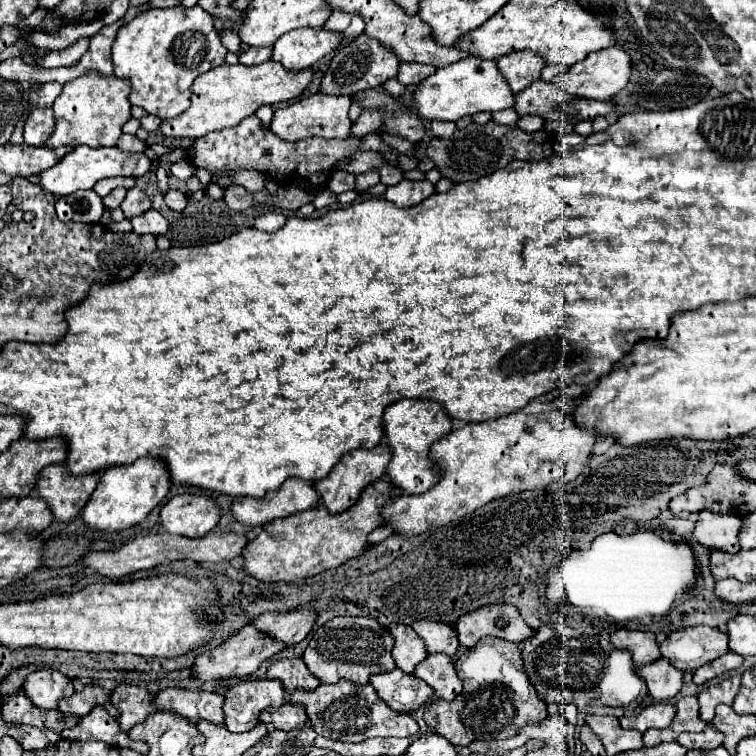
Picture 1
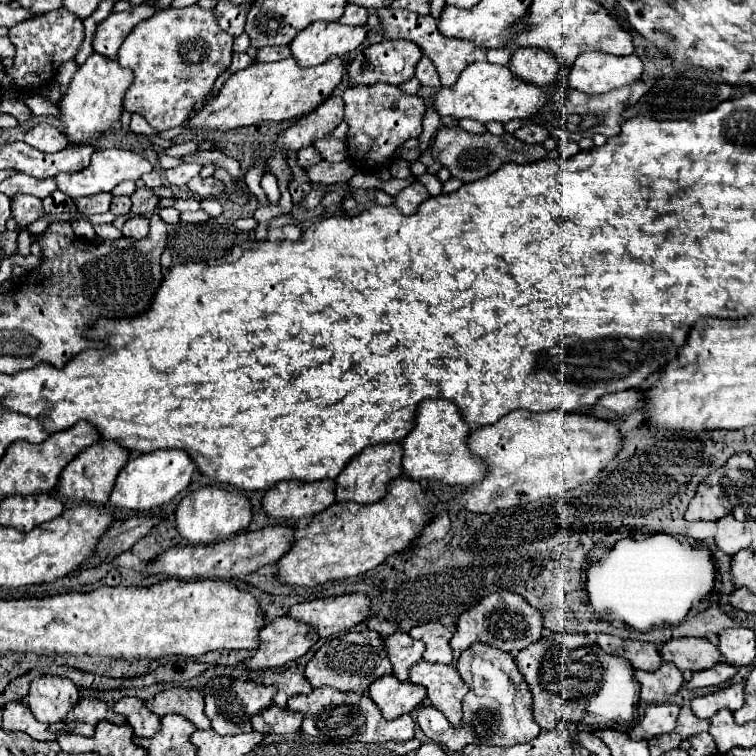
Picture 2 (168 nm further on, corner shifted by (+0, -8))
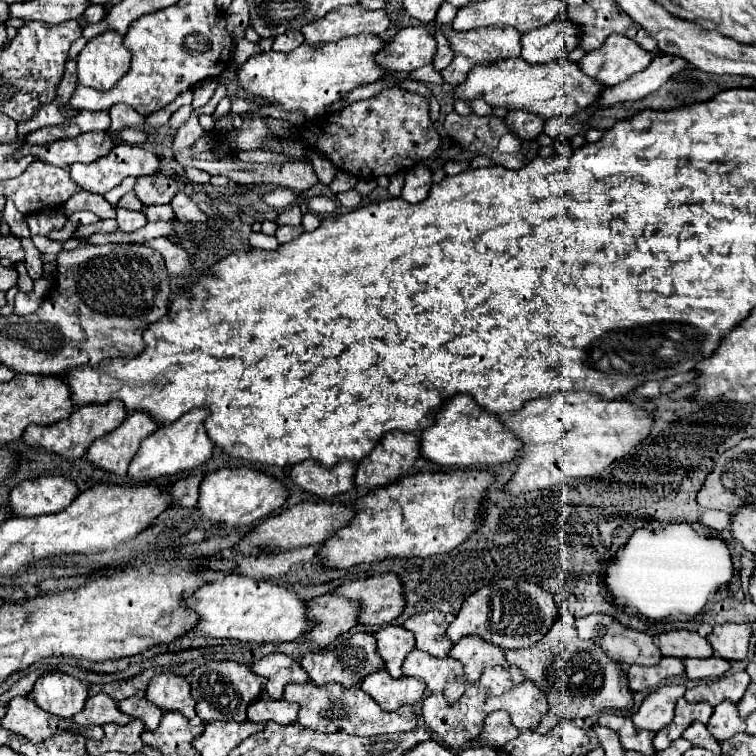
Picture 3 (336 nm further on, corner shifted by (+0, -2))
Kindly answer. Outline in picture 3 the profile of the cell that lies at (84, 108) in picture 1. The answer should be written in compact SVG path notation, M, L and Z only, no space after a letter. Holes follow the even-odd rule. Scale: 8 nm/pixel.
M107 31L95 41L87 41L77 57L77 85L93 87L97 91L115 87L115 83L127 75L131 65L131 53L121 41L123 37L115 31Z

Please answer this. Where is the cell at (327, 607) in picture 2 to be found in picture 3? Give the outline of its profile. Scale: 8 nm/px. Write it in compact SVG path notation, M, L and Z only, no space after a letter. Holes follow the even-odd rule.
M383 573L369 579L347 581L333 595L359 603L357 621L361 625L387 625L403 611L403 593L397 575Z

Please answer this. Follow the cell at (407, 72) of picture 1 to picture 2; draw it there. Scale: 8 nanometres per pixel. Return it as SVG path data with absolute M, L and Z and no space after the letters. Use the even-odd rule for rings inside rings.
M421 57L417 71L415 71L415 77L421 81L421 85L439 87L439 75L437 75L437 69L429 57Z

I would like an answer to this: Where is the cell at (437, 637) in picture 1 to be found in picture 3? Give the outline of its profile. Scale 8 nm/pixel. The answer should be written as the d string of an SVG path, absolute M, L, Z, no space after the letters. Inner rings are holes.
M441 611L413 615L403 625L415 633L417 649L421 649L433 657L447 657L449 655L449 649L453 647L453 643L445 635L449 623L445 621L445 615Z

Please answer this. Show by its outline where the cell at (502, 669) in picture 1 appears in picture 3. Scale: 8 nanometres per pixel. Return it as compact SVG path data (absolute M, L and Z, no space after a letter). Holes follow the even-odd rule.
M469 635L451 647L449 657L455 657L465 665L467 689L465 689L463 697L453 707L449 707L441 693L431 694L429 697L425 697L423 707L421 707L421 717L423 717L425 727L437 739L441 739L447 747L457 749L457 747L465 745L467 741L475 739L485 727L485 717L493 711L509 713L511 723L517 729L535 729L539 725L539 721L545 717L549 705L547 705L543 691L533 687L533 683L529 679L525 679L523 673L515 665L507 663L503 649L499 649L479 637Z

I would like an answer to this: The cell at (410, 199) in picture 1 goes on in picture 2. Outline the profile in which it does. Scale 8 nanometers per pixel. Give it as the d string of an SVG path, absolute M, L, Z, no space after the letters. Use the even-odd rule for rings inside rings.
M415 181L395 197L395 207L405 215L413 215L425 199L429 199L429 191L425 189L423 183Z

